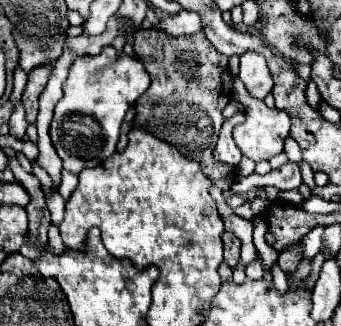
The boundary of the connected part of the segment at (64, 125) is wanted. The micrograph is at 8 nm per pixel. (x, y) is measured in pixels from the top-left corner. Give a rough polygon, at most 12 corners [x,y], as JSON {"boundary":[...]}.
{"boundary":[[113,46],[77,58],[55,106],[63,168],[107,160],[151,78]]}

